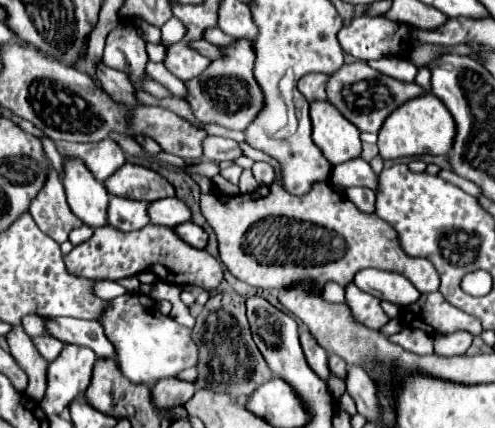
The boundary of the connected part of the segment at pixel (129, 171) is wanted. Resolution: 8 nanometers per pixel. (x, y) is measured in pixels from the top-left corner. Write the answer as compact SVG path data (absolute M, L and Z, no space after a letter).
M131 162L121 166L109 180L105 180L105 188L109 188L109 194L113 196L117 194L149 202L175 196L175 188L169 180L165 180L151 168Z

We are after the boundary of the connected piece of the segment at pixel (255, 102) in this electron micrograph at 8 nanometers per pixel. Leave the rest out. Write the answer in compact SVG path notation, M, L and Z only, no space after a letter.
M237 40L235 46L225 48L225 54L225 60L215 60L201 76L185 82L189 90L187 102L201 122L215 122L225 128L243 130L249 126L249 120L257 116L263 102L261 88L253 76L255 52L251 48L251 42Z

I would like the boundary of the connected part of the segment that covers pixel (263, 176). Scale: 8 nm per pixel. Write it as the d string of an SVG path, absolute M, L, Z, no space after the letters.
M255 162L255 164L253 164L253 176L255 176L255 180L257 180L259 184L269 186L269 184L275 180L275 170L273 170L273 166L267 164L267 162Z

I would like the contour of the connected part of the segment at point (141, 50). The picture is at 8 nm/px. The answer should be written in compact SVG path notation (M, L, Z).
M127 20L119 22L113 32L109 32L105 42L105 54L103 62L111 68L117 68L131 76L133 86L137 90L147 90L149 94L157 98L167 98L171 92L161 86L155 80L143 80L145 76L145 64L147 64L147 52L145 52L145 40L139 36L135 26Z

